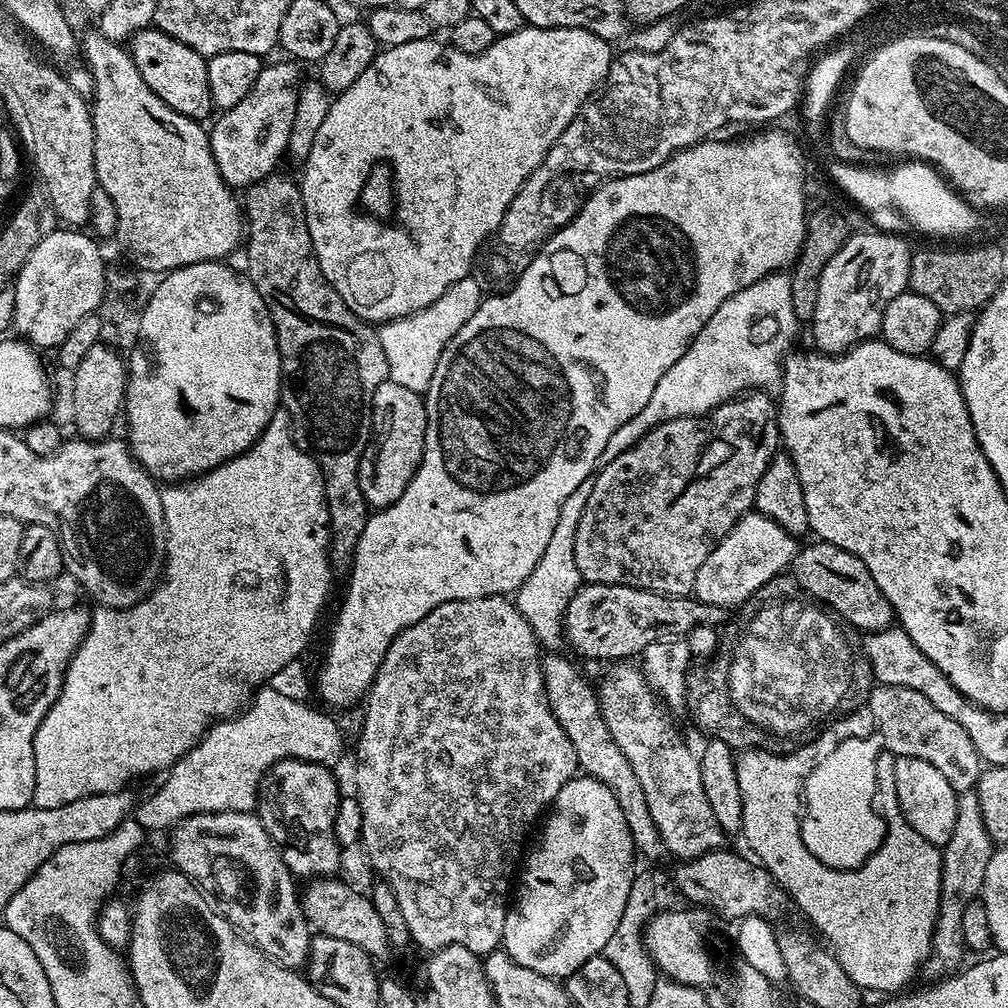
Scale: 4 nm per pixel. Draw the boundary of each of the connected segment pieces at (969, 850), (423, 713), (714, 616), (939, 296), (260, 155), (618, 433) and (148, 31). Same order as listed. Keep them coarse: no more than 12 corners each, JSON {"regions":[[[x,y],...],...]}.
{"regions":[[[975,791],[956,797],[942,848],[940,914],[923,971],[943,978],[966,956],[962,914],[994,851]],[[511,599],[366,693],[354,792],[411,943],[497,951],[578,772]],[[584,582],[564,612],[567,647],[592,660],[723,625],[692,596]],[[985,248],[913,251],[908,288],[944,316],[975,313],[1006,278]],[[261,67],[215,117],[218,174],[249,188],[285,159],[302,75]],[[781,270],[726,298],[598,465],[662,422],[779,389],[798,327]],[[153,26],[132,37],[142,82],[174,110],[207,121],[208,61]]]}

